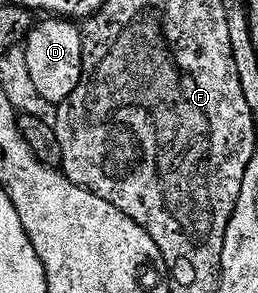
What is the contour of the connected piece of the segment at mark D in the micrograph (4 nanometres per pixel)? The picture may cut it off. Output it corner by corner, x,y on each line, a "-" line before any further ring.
49,16
44,19
46,22
38,21
29,32
29,37
23,43
25,50
25,70
29,73
29,82
37,89
37,94
45,102
60,104
75,92
75,88
81,79
83,68
83,44
81,43
81,31
72,21
60,16

